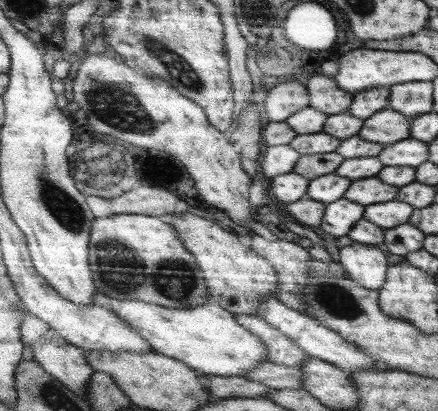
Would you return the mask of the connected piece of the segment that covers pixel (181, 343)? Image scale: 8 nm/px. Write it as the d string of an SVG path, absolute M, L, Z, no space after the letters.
M97 292L93 305L113 311L121 321L148 341L152 352L180 360L194 370L202 371L202 374L240 376L256 364L267 361L266 345L262 339L237 324L232 312L212 301L189 309L171 309L142 300L118 301Z

